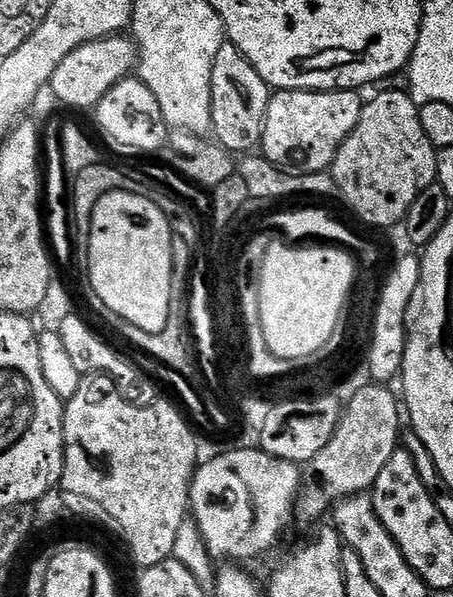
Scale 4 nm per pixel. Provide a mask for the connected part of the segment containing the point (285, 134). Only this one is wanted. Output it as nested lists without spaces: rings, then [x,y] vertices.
[[[276,90],[265,113],[265,129],[261,154],[263,158],[293,175],[317,175],[326,172],[335,161],[343,142],[351,136],[361,117],[365,103],[359,100],[360,92],[353,91],[280,91]]]

